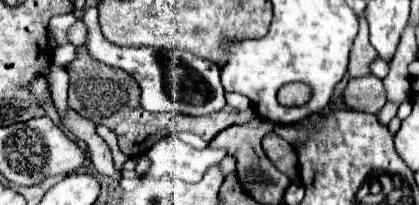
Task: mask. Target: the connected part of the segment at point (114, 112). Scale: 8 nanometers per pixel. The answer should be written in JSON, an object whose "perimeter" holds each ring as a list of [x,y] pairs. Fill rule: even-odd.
{"perimeter":[[[78,47],[78,55],[76,59],[66,67],[68,75],[70,75],[70,89],[68,89],[68,105],[78,111],[82,117],[90,119],[94,125],[106,125],[108,129],[112,129],[118,137],[120,143],[120,151],[128,157],[138,157],[142,153],[146,153],[158,139],[164,139],[168,135],[178,135],[180,131],[190,131],[200,135],[204,141],[212,141],[222,129],[230,127],[230,125],[242,125],[246,121],[250,121],[254,117],[254,111],[218,111],[218,113],[210,113],[210,115],[202,115],[202,117],[192,117],[192,115],[180,115],[180,113],[150,113],[144,111],[140,107],[140,89],[138,83],[130,77],[130,73],[122,71],[122,69],[114,69],[108,65],[102,65],[100,61],[94,61],[88,53],[86,47]]]}

